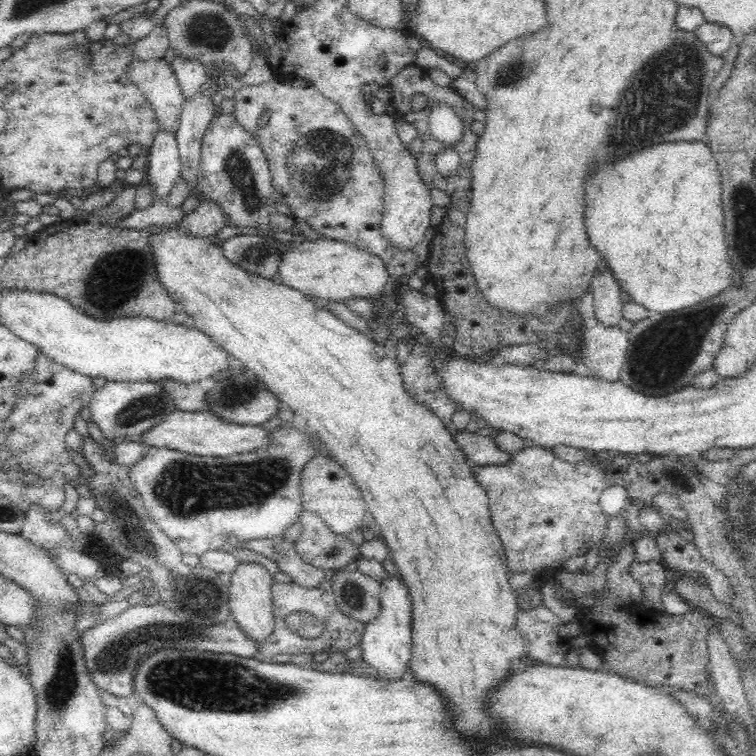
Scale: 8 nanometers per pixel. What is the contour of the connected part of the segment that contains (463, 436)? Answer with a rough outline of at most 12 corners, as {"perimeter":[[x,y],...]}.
{"perimeter":[[480,431],[453,439],[473,465],[508,464],[512,454]]}

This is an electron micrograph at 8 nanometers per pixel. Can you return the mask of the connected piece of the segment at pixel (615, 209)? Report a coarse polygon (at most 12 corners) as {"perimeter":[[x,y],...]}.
{"perimeter":[[703,141],[586,180],[592,246],[650,312],[733,284]]}

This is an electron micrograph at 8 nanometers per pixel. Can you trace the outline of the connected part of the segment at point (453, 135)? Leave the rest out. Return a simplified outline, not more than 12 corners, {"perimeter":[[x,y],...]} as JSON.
{"perimeter":[[435,102],[429,128],[436,140],[456,144],[462,119],[444,102]]}

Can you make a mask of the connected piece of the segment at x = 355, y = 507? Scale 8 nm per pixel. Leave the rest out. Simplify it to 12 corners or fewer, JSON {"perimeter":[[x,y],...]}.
{"perimeter":[[316,454],[301,472],[303,508],[331,532],[362,528],[367,506],[352,477]]}

